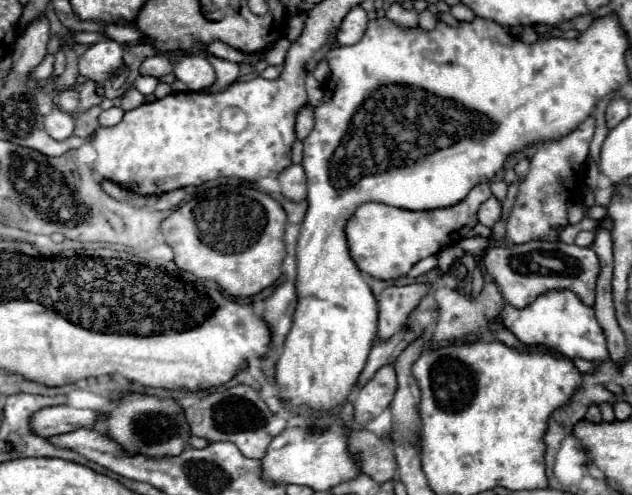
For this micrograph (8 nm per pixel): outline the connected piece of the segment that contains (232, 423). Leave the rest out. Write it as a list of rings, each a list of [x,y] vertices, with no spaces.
[[[234,386],[204,396],[196,406],[186,410],[186,422],[194,436],[208,442],[232,442],[246,458],[260,460],[268,444],[286,428],[286,420],[272,414],[258,392],[250,386]]]

